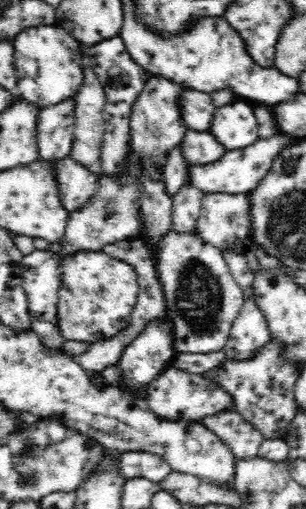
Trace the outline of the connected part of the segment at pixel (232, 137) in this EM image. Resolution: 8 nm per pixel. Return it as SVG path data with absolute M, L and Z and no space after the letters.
M234 101L217 107L208 131L224 150L244 149L259 138L259 129L252 103Z

